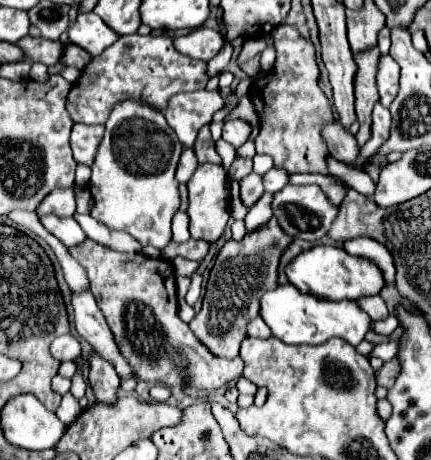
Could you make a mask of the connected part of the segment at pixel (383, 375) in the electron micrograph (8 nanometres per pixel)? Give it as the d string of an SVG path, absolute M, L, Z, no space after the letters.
M393 358L389 362L383 364L383 368L377 372L377 384L379 386L385 386L385 388L391 388L397 380L397 374L401 370L401 364L399 364L399 358Z

